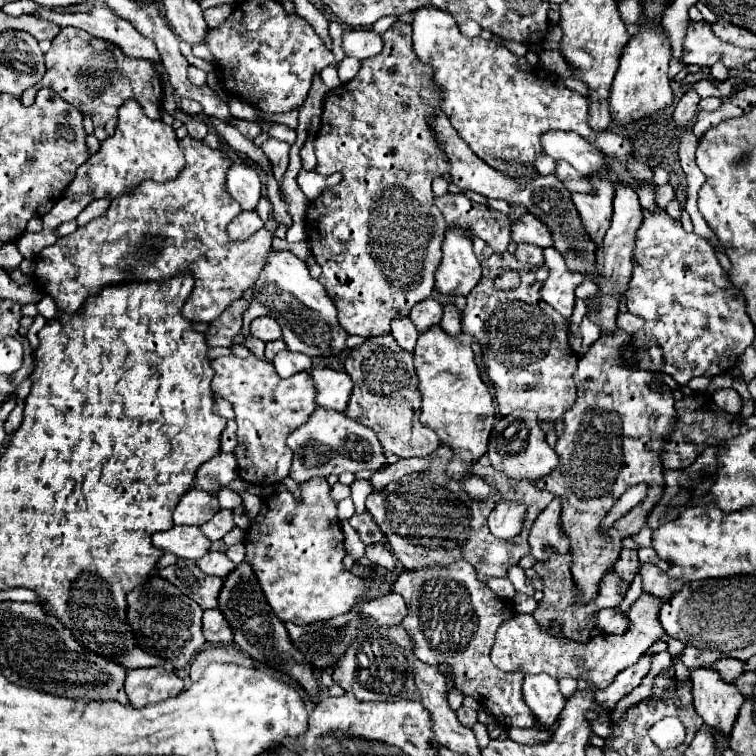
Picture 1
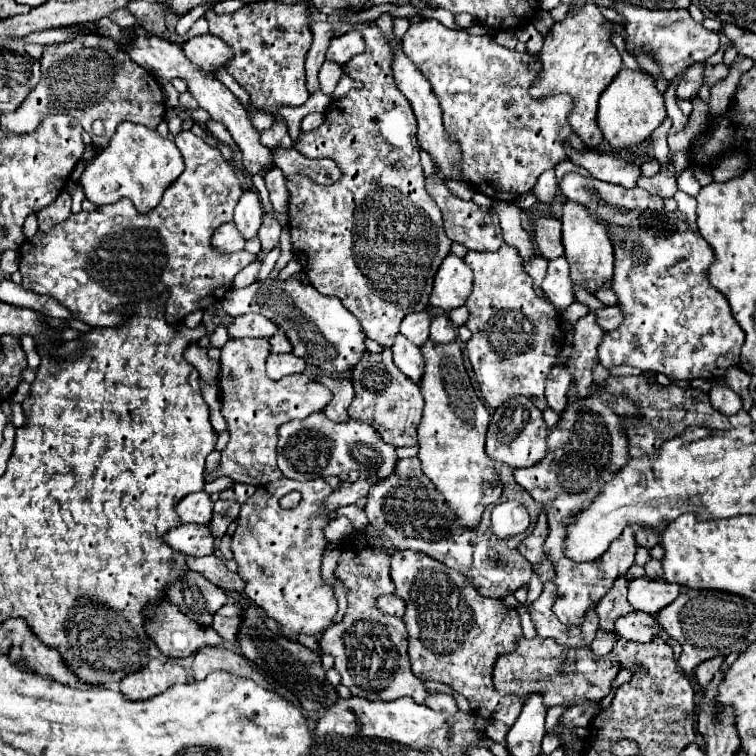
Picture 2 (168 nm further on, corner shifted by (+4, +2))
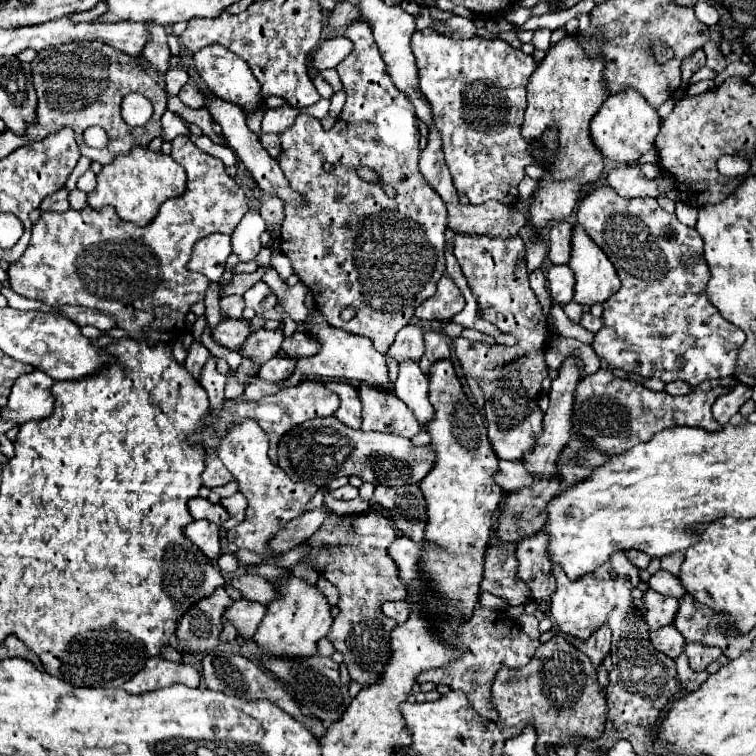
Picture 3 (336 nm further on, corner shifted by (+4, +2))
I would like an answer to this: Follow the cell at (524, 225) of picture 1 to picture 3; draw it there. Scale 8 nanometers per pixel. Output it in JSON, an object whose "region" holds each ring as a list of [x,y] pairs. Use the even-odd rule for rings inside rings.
{"region":[[[560,221],[554,227],[550,227],[548,257],[552,263],[568,263],[568,259],[570,259],[570,231],[572,231],[572,223],[568,223],[568,221]]]}

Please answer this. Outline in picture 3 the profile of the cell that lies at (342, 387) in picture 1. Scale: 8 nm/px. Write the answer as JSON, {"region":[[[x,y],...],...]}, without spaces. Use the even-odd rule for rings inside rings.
{"region":[[[330,381],[330,383],[326,383],[326,387],[340,397],[340,407],[334,413],[334,417],[340,423],[348,425],[348,427],[360,429],[360,423],[362,423],[360,409],[362,409],[362,405],[360,405],[356,387],[350,385],[350,383],[346,383],[346,381]]]}

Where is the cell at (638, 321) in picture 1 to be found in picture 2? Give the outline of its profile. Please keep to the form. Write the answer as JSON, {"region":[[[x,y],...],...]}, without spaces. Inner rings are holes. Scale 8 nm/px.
{"region":[[[616,305],[614,307],[602,307],[596,311],[596,323],[600,323],[604,331],[618,329],[622,323],[622,313]]]}

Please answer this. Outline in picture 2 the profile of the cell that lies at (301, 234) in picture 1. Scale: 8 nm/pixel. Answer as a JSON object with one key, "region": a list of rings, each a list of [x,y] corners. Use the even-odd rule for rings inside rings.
{"region":[[[276,247],[276,249],[272,249],[264,259],[262,259],[262,267],[260,267],[260,271],[258,271],[258,275],[256,275],[256,281],[264,281],[266,277],[268,277],[268,273],[272,271],[272,267],[274,267],[274,263],[278,261],[278,257],[280,257],[280,247]]]}

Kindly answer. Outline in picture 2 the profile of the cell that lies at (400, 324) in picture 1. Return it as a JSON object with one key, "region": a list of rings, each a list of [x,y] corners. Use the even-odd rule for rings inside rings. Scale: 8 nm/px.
{"region":[[[398,335],[396,343],[392,347],[392,357],[394,357],[394,365],[414,383],[420,383],[422,375],[424,375],[424,357],[420,353],[418,347],[414,347],[414,343],[410,343],[406,337]]]}

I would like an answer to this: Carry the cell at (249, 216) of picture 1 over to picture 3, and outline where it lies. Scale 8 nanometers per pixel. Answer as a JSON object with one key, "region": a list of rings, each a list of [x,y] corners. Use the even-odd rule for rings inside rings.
{"region":[[[208,235],[194,245],[188,269],[204,273],[210,281],[220,281],[228,255],[232,253],[230,235]]]}

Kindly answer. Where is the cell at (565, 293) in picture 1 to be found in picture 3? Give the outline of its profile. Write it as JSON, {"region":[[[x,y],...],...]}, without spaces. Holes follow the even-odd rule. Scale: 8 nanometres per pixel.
{"region":[[[552,265],[552,269],[546,275],[550,295],[556,303],[566,305],[572,301],[574,295],[574,275],[568,265]]]}

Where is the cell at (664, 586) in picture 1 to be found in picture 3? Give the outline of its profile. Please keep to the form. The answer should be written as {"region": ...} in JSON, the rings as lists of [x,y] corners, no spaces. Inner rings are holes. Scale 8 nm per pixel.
{"region":[[[652,589],[644,591],[642,603],[646,607],[646,623],[650,629],[670,625],[676,611],[678,611],[678,599],[676,597],[664,597]]]}

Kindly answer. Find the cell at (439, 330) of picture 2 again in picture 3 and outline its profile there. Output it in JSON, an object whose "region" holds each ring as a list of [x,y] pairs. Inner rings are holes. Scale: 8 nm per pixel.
{"region":[[[426,331],[424,343],[426,343],[426,351],[420,359],[420,367],[422,367],[422,371],[428,373],[428,369],[434,361],[450,357],[450,347],[448,347],[446,335],[442,335],[442,331]]]}

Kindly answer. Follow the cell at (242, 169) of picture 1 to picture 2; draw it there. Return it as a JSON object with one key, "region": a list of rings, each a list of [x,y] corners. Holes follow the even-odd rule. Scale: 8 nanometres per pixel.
{"region":[[[244,191],[242,199],[238,201],[234,209],[234,225],[240,231],[244,239],[252,239],[258,233],[258,227],[262,223],[262,203],[258,199],[256,191]]]}

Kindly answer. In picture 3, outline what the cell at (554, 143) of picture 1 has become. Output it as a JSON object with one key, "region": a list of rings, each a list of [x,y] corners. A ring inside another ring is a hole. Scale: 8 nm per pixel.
{"region":[[[638,163],[616,167],[606,175],[606,179],[608,179],[608,185],[614,187],[620,197],[626,197],[626,199],[660,197],[662,191],[672,187],[672,179],[664,179],[664,181],[646,179]]]}

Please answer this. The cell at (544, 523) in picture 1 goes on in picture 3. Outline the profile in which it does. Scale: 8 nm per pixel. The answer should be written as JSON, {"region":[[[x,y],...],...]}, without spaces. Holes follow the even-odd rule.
{"region":[[[546,531],[534,533],[530,539],[524,539],[516,547],[516,557],[518,557],[518,577],[526,581],[526,585],[532,589],[534,599],[548,599],[556,591],[556,579],[550,575],[550,555],[546,555]]]}

